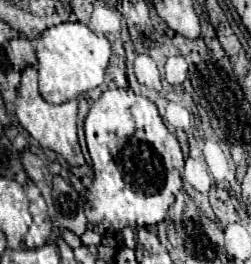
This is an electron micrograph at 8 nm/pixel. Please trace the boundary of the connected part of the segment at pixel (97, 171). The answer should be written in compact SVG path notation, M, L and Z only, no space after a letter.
M106 90L92 104L84 130L94 162L94 184L88 188L84 206L88 222L102 232L120 232L126 226L136 228L162 222L182 188L180 168L184 168L184 156L176 136L164 126L156 104L132 90Z

